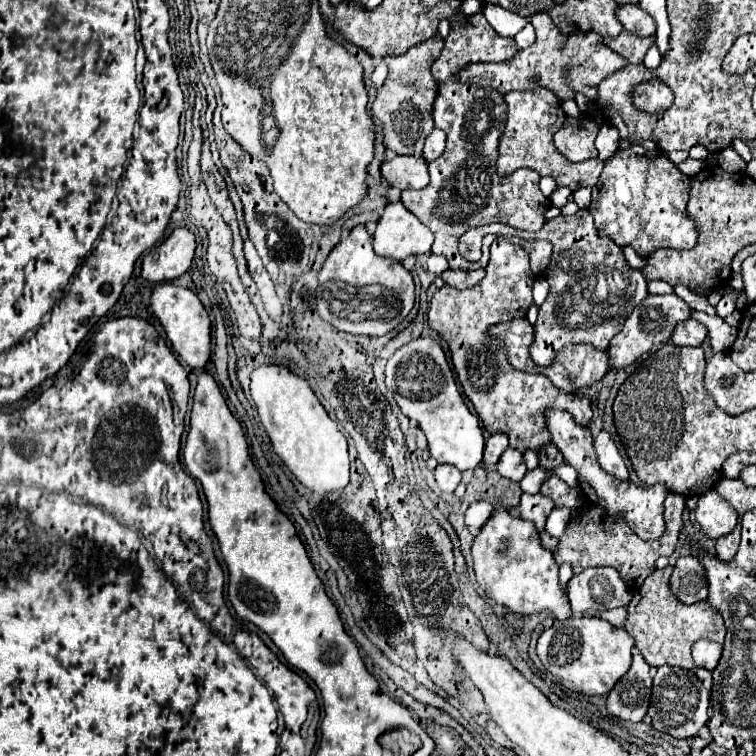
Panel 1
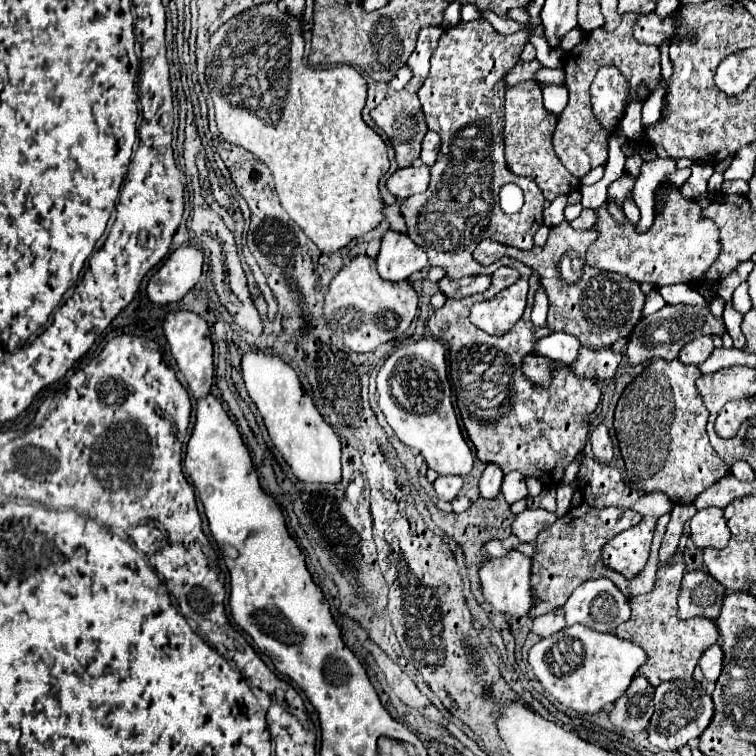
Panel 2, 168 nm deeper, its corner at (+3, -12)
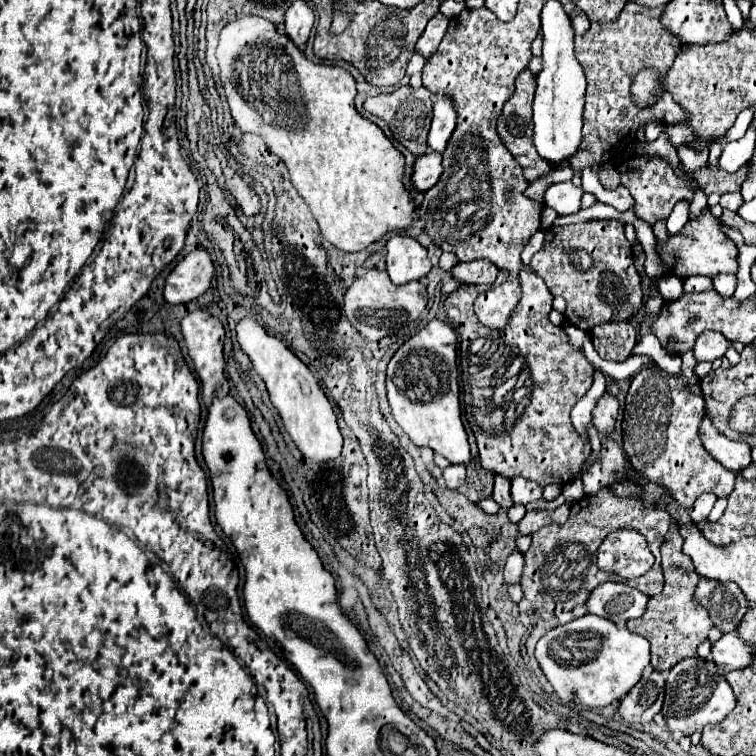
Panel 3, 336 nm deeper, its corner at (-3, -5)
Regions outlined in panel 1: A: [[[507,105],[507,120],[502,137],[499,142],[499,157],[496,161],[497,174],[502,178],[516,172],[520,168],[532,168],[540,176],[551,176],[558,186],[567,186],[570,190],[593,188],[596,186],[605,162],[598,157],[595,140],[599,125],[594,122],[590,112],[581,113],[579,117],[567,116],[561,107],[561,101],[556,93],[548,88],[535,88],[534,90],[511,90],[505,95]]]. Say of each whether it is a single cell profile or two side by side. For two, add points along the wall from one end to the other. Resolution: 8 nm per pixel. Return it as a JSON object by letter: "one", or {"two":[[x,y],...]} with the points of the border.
{"A":{"two":[[567,116],[554,132],[552,138],[555,147],[567,159],[575,162],[597,157]]}}

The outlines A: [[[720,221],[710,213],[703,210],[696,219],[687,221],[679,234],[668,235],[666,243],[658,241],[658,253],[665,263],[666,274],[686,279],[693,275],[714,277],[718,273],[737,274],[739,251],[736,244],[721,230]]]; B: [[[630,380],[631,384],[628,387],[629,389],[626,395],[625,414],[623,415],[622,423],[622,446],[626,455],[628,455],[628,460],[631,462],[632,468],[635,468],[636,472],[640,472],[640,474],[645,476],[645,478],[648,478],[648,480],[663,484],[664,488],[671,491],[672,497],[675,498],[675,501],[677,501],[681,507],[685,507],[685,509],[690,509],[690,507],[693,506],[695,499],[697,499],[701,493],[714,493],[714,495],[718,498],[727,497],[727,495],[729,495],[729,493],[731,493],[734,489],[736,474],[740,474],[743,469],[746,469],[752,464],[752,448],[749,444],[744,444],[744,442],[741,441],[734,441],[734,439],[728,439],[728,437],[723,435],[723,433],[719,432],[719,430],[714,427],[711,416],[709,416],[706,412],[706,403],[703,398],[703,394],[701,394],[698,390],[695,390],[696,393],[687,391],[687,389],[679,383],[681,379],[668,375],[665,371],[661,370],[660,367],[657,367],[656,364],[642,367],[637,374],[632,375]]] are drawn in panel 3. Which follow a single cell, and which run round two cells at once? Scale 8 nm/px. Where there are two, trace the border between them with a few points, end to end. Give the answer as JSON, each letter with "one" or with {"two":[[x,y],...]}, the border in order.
{"A":"one","B":{"two":[[706,412],[697,430],[702,446],[724,468],[728,468],[736,473]]}}

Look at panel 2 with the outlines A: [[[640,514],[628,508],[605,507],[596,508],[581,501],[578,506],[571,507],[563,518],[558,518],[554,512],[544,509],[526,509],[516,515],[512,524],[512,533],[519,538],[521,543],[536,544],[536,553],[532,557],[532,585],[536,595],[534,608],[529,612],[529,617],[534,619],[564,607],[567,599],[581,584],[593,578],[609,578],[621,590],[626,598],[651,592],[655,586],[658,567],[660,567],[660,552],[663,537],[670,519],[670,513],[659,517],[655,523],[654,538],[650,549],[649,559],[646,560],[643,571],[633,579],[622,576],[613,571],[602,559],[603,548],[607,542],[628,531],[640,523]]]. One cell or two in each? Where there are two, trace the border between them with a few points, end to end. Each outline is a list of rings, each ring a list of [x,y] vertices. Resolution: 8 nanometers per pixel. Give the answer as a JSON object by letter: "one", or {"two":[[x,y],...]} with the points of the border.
{"A":{"two":[[558,519],[545,527],[536,536],[536,543]]}}

